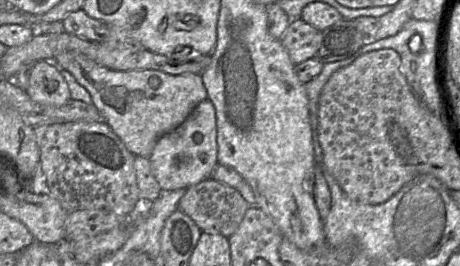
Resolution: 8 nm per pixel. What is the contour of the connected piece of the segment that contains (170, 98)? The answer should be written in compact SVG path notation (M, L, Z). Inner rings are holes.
M61 53L55 61L88 91L93 105L102 115L104 122L134 156L149 158L157 141L179 127L196 106L207 99L207 90L199 74L170 75L158 70L114 71L97 65L80 53Z

